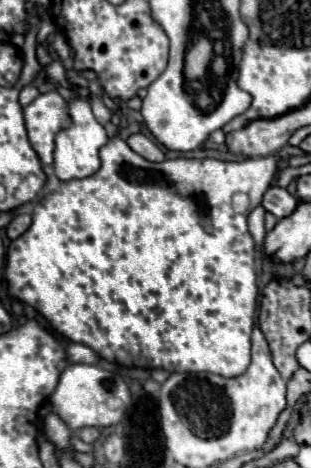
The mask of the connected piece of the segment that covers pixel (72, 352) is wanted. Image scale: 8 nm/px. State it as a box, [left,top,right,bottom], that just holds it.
[65,343,99,363]

